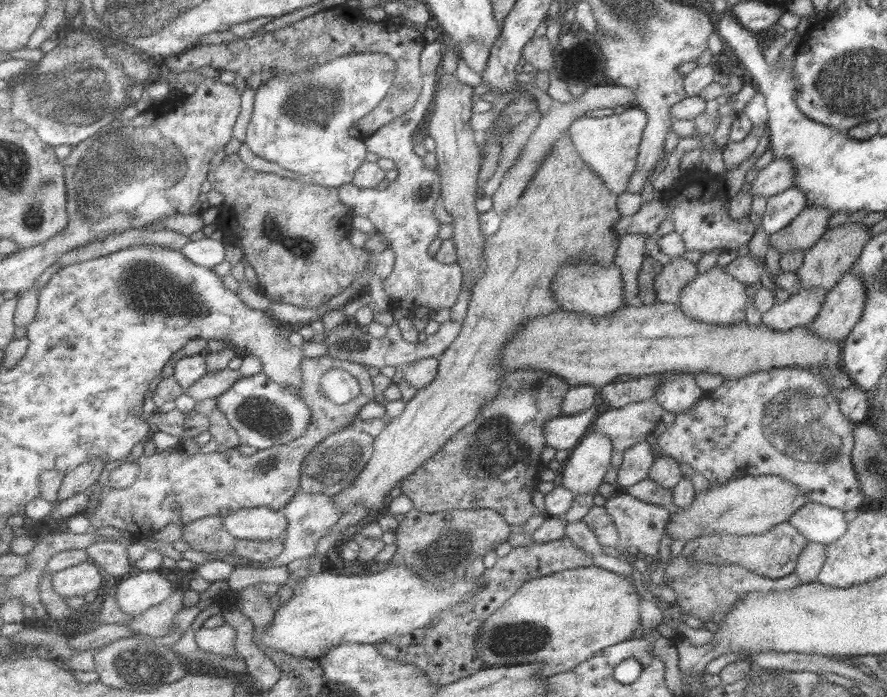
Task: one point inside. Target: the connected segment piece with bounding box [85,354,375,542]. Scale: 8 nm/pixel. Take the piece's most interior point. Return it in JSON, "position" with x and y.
{"position":[202,485]}

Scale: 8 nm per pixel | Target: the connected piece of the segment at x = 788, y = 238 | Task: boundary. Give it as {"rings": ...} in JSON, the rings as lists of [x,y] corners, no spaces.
{"rings":[[[806,206],[785,228],[767,234],[768,247],[772,246],[779,254],[795,249],[805,252],[826,231],[830,216],[830,210],[824,206]]]}

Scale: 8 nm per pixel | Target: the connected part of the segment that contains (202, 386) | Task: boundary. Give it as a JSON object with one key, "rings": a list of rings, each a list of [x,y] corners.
{"rings":[[[227,367],[219,372],[212,372],[200,378],[195,384],[192,384],[186,393],[192,396],[198,403],[200,400],[209,400],[209,398],[217,398],[230,388],[233,388],[237,381],[243,377],[240,369],[231,369]]]}

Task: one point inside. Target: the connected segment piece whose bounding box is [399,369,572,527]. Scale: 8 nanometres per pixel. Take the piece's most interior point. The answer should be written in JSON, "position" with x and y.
{"position":[492,462]}

